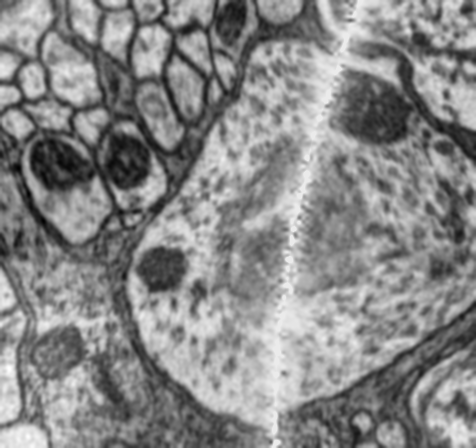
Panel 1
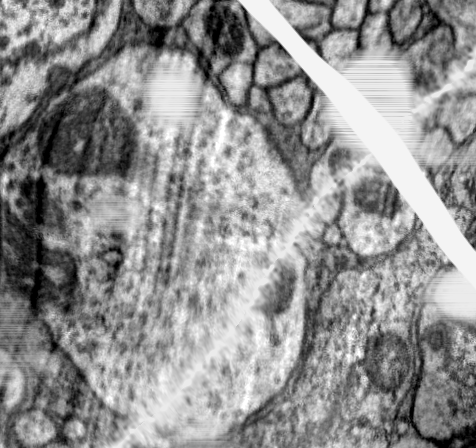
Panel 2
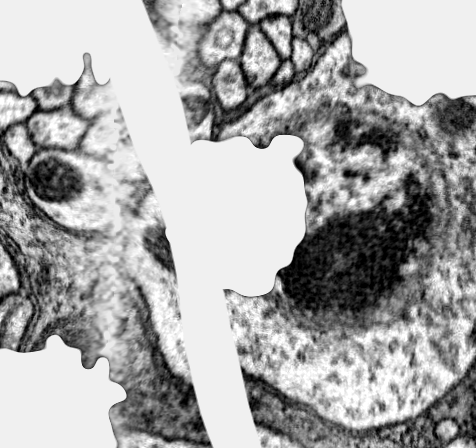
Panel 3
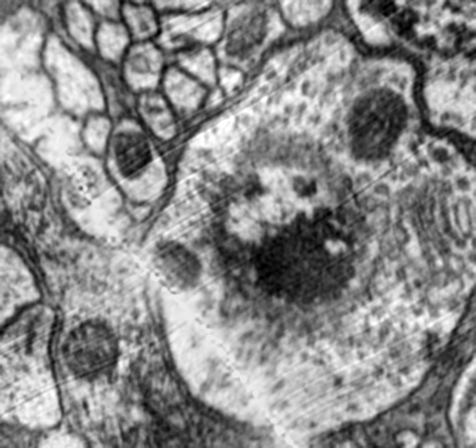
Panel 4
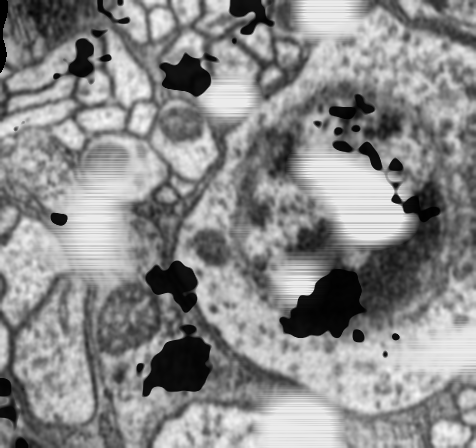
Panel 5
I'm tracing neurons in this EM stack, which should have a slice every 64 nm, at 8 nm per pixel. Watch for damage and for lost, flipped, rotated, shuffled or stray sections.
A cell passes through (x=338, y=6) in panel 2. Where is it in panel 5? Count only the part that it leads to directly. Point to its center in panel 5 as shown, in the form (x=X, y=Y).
(x=185, y=1)

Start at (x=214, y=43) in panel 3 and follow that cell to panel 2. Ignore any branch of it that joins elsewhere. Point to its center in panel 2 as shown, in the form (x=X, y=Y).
(x=339, y=46)

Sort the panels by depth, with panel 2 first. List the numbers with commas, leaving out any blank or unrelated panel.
2, 1, 4, 3, 5

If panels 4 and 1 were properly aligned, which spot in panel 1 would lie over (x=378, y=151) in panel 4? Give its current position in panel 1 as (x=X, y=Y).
(x=385, y=133)

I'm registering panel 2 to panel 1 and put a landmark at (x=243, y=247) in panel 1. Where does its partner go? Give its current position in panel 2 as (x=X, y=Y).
(x=220, y=244)

